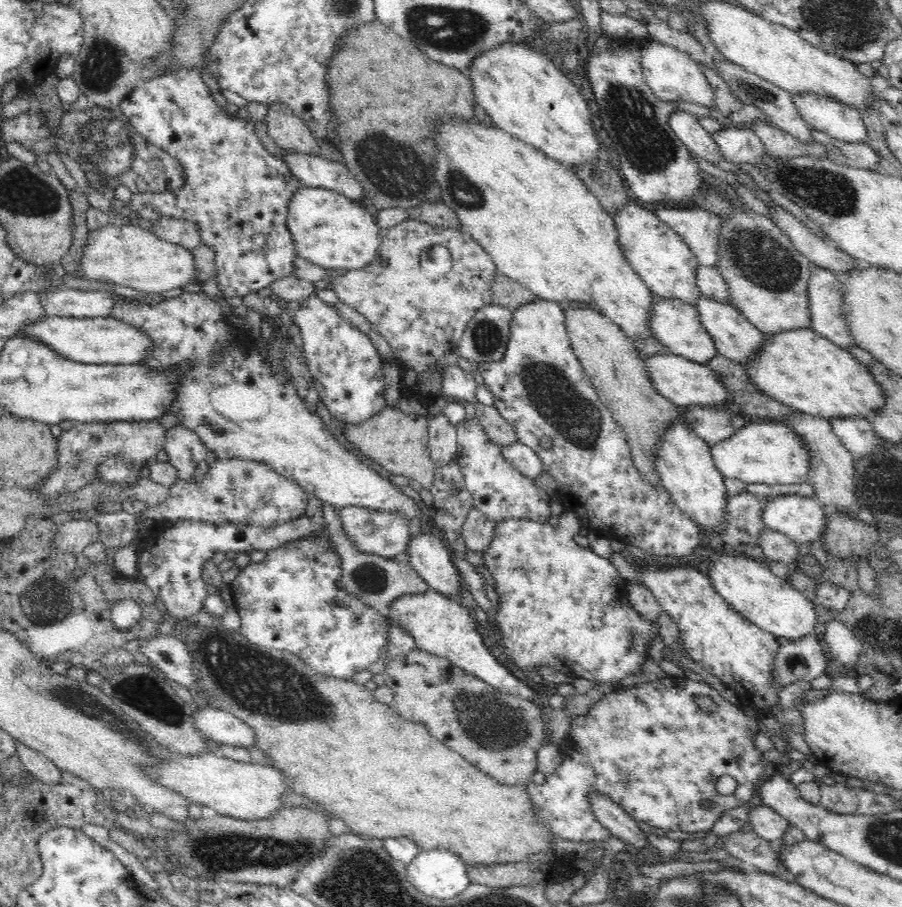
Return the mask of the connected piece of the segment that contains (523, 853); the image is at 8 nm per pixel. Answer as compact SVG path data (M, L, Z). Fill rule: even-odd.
M174 622L174 629L180 630L183 643L190 653L194 654L194 671L196 671L197 686L205 690L204 700L208 706L224 710L238 716L252 728L256 737L255 748L267 754L266 763L279 770L285 777L285 785L293 792L306 796L316 803L316 809L326 813L330 817L341 818L351 832L355 835L374 837L377 839L406 837L412 839L421 851L444 848L459 855L467 865L506 864L513 862L530 861L534 853L550 853L557 856L552 850L550 839L556 837L546 830L545 824L537 820L537 812L533 812L533 804L529 799L529 792L526 784L500 784L491 776L478 770L470 764L461 754L454 752L449 746L442 744L437 738L430 737L425 724L414 724L404 720L389 704L380 703L374 699L373 691L365 685L357 684L352 679L337 679L324 676L315 672L308 664L304 663L298 656L282 650L264 648L248 641L241 633L228 632L222 625L210 626L209 628L200 624L191 625L186 622ZM302 710L312 710L312 722L302 724L300 718L304 718Z

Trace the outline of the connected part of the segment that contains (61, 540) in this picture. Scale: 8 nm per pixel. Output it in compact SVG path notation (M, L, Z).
M71 519L59 525L58 532L54 536L54 547L60 553L80 554L87 545L99 540L99 536L98 523L92 520Z

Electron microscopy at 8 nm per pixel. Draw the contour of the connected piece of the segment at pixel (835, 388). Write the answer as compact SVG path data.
M799 328L766 334L761 351L742 365L756 390L801 413L825 419L855 416L874 419L875 412L885 407L886 390L874 380L866 365L858 362L845 348L812 329Z

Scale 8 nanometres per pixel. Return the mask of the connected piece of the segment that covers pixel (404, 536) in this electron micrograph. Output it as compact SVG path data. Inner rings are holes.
M348 506L337 510L342 521L342 529L346 531L348 539L356 545L356 548L362 554L378 555L394 560L397 554L405 552L410 533L408 533L409 522L404 515L360 506Z

